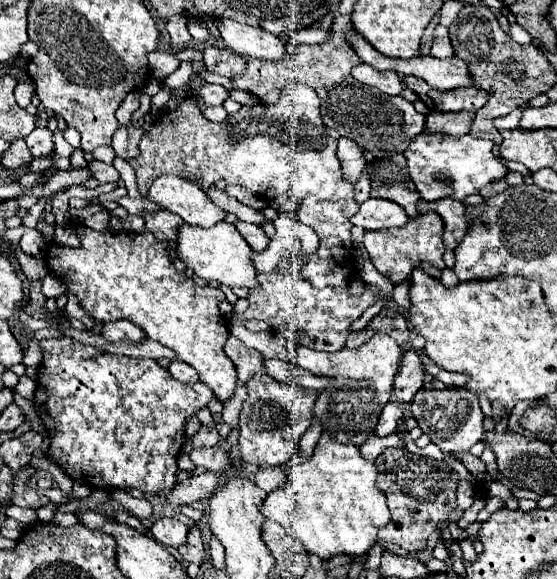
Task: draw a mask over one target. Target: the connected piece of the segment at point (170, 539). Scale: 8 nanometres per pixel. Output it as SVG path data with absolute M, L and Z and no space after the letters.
M158 519L150 531L154 539L166 547L180 547L188 535L188 527L178 519Z

